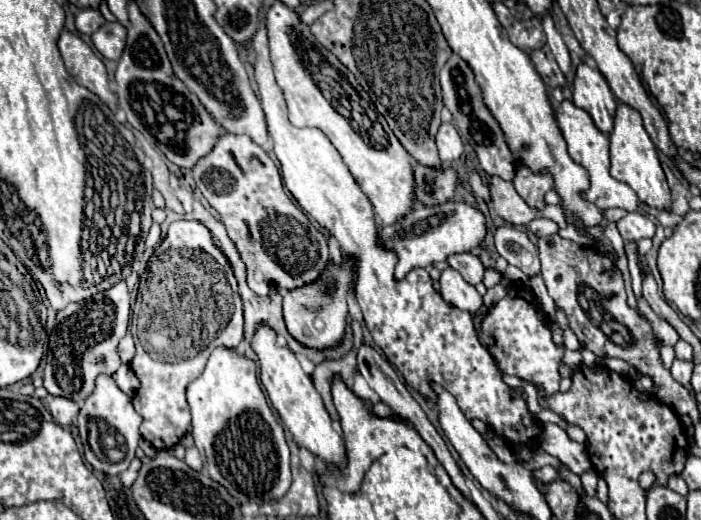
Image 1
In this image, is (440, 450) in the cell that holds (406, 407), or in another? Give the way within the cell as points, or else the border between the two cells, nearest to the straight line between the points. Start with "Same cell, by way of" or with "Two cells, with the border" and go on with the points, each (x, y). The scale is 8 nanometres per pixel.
Same cell, by way of (433, 442)

